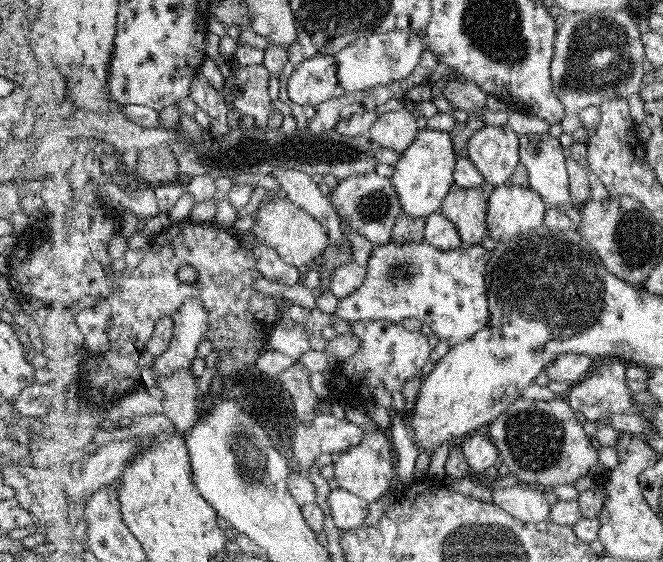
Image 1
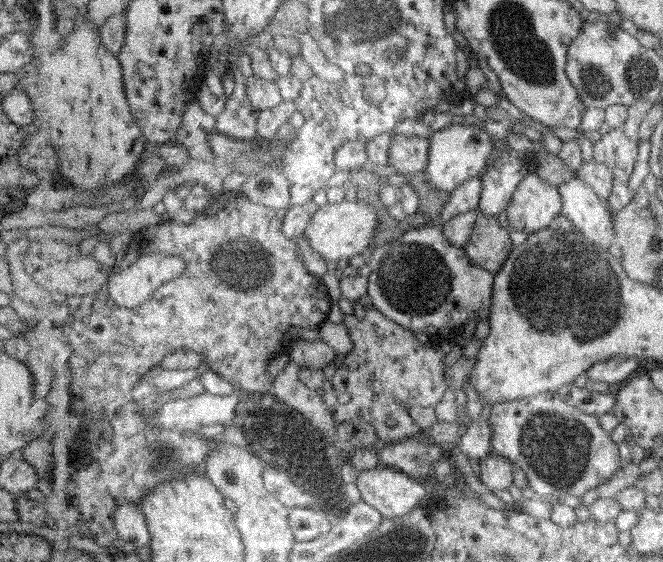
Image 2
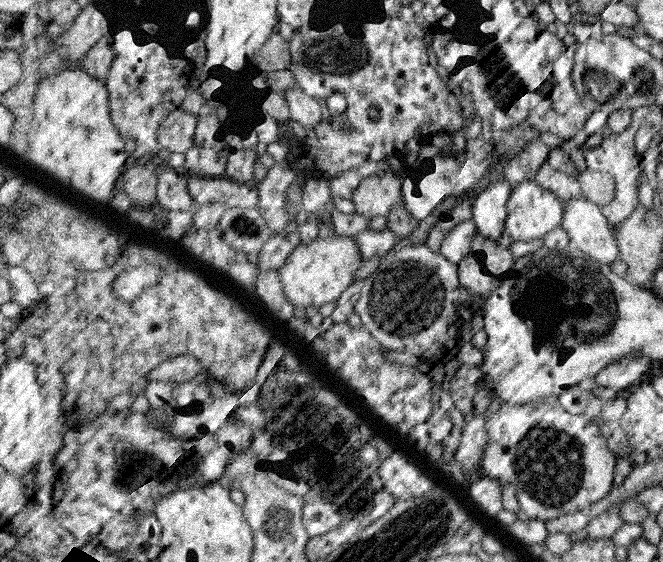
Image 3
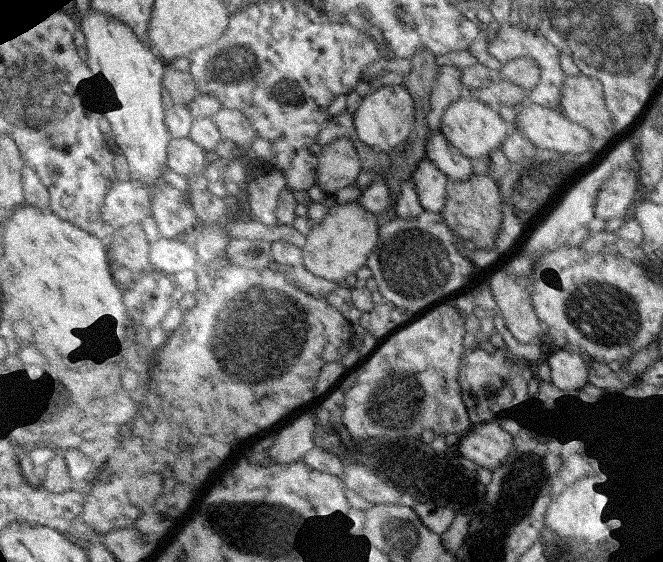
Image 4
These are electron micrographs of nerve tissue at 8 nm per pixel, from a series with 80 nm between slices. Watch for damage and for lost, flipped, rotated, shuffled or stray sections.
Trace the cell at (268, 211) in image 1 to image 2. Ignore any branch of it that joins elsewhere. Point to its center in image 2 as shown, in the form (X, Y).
(338, 231)

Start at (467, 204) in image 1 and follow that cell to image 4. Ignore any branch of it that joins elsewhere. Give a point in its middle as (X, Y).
(476, 209)

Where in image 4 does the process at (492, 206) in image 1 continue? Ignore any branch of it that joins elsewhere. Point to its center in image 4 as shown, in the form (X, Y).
(476, 129)

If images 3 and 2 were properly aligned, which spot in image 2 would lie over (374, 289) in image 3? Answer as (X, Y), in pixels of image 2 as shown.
(385, 269)

